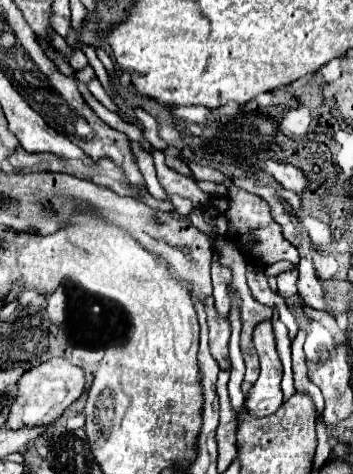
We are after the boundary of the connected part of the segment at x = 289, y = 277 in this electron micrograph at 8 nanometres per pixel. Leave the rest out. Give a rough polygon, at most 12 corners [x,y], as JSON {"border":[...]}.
{"border":[[296,266],[278,274],[278,294],[298,296]]}

